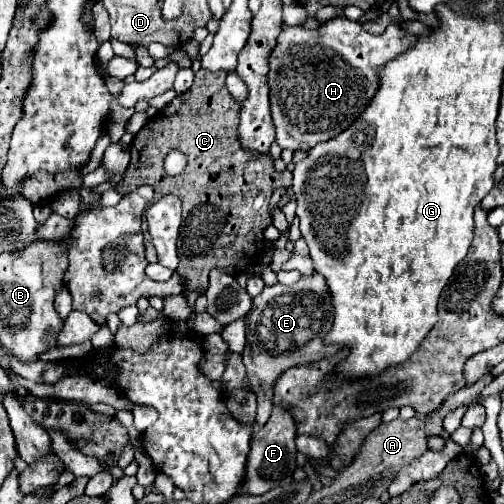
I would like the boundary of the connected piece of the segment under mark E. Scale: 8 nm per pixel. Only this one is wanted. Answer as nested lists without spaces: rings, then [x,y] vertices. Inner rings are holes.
[[[320,273],[312,277],[300,277],[294,285],[266,285],[260,295],[254,297],[254,305],[246,315],[246,351],[244,365],[248,369],[248,383],[259,399],[255,423],[264,426],[272,409],[272,387],[276,377],[284,373],[284,369],[320,361],[324,357],[332,357],[340,351],[338,345],[324,345],[326,333],[332,329],[334,313],[332,313],[332,297],[328,297],[328,285]]]

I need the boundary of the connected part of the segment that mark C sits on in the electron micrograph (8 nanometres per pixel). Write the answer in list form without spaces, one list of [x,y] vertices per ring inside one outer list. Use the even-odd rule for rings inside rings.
[[[200,69],[192,87],[178,95],[162,115],[144,125],[130,145],[130,167],[116,187],[126,195],[140,185],[150,185],[155,200],[168,193],[182,199],[184,225],[180,233],[180,267],[176,271],[184,277],[188,291],[204,291],[208,287],[208,273],[214,267],[230,275],[240,275],[260,259],[264,251],[262,231],[272,223],[268,215],[270,197],[276,189],[288,189],[292,185],[292,173],[276,171],[270,153],[252,157],[248,149],[242,149],[236,137],[240,107],[224,85],[226,75],[226,71],[208,73]],[[170,149],[178,149],[188,157],[188,165],[178,177],[170,177],[164,171],[164,159]],[[250,239],[258,243],[256,253],[248,253],[242,243]]]

